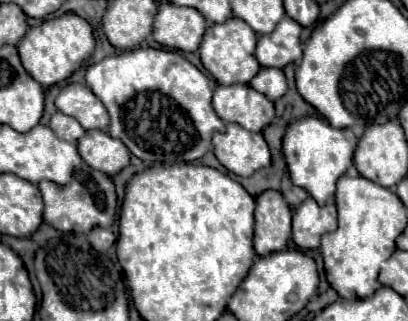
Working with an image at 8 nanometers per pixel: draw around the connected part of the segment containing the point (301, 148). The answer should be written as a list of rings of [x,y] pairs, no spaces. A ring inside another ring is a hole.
[[[306,116],[288,126],[284,134],[284,158],[296,186],[302,186],[310,196],[322,206],[336,192],[336,180],[352,164],[352,154],[356,148],[356,136],[350,128],[334,128],[324,118]]]

